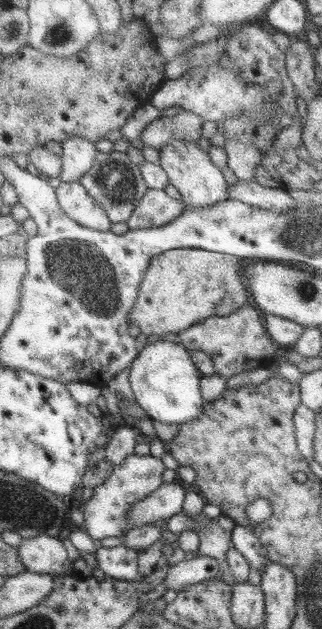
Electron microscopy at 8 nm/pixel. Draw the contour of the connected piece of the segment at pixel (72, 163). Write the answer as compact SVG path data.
M70 137L62 145L62 171L59 178L62 182L78 180L94 165L97 150L95 143L84 137Z

